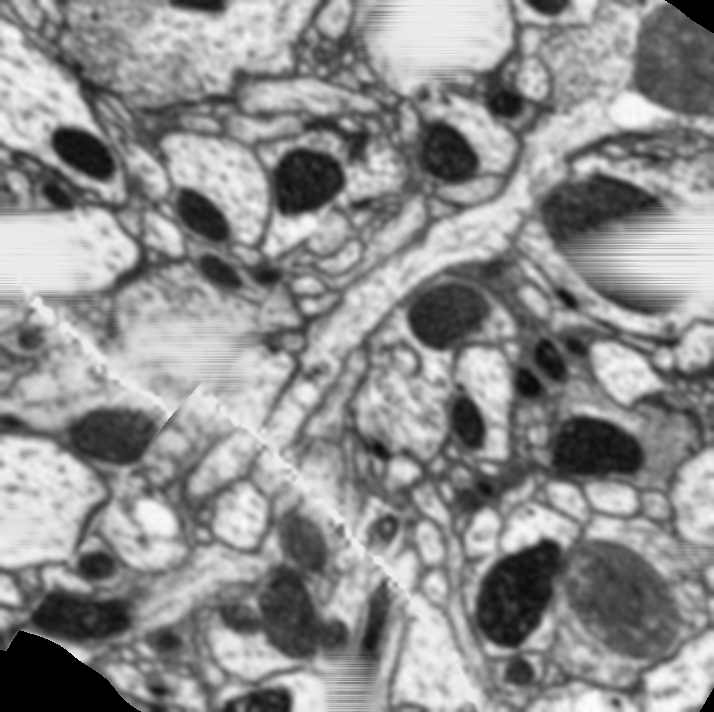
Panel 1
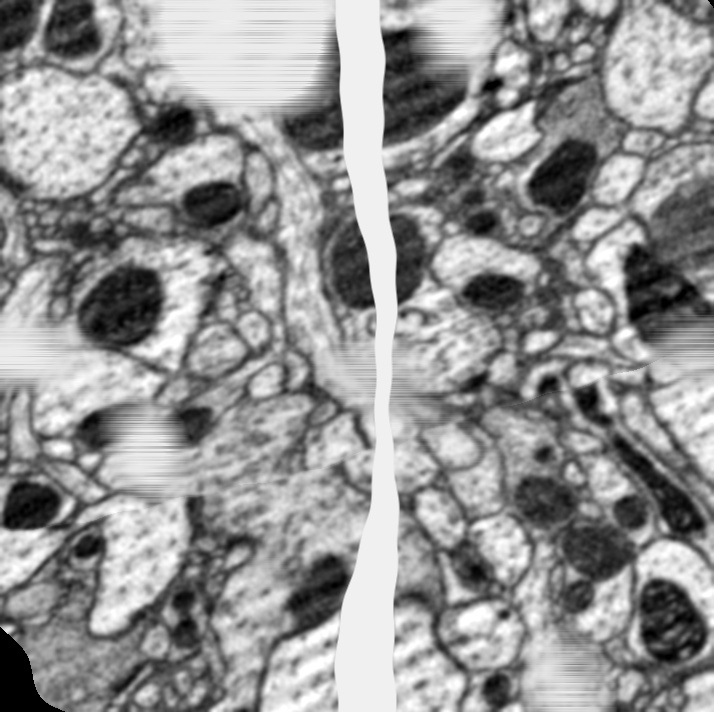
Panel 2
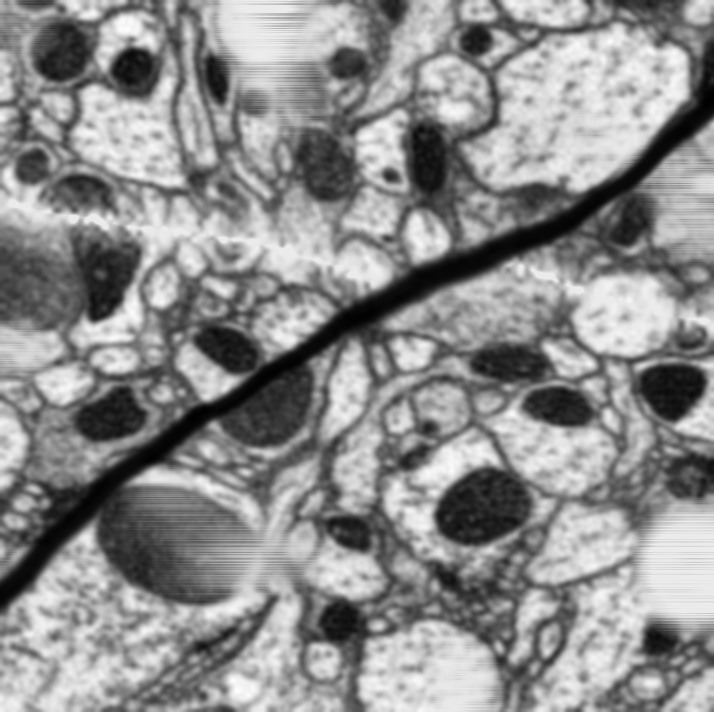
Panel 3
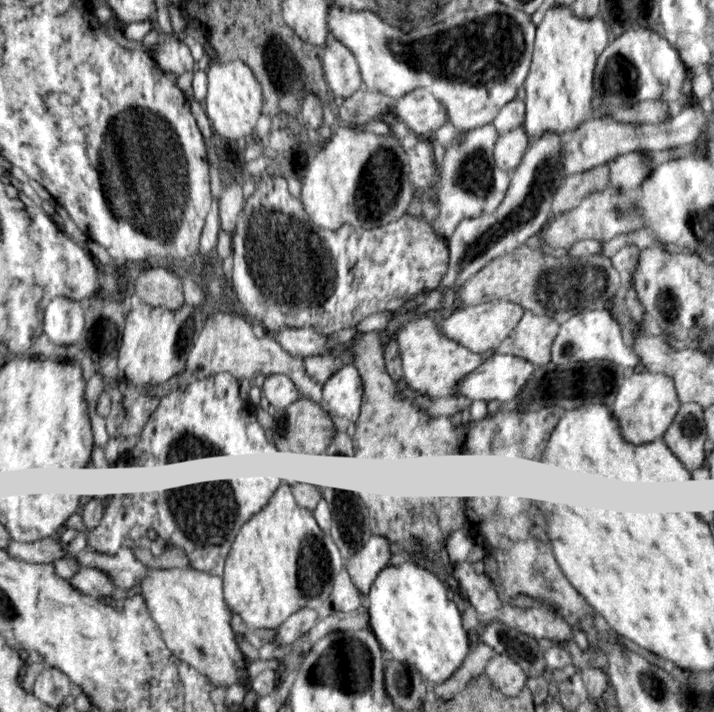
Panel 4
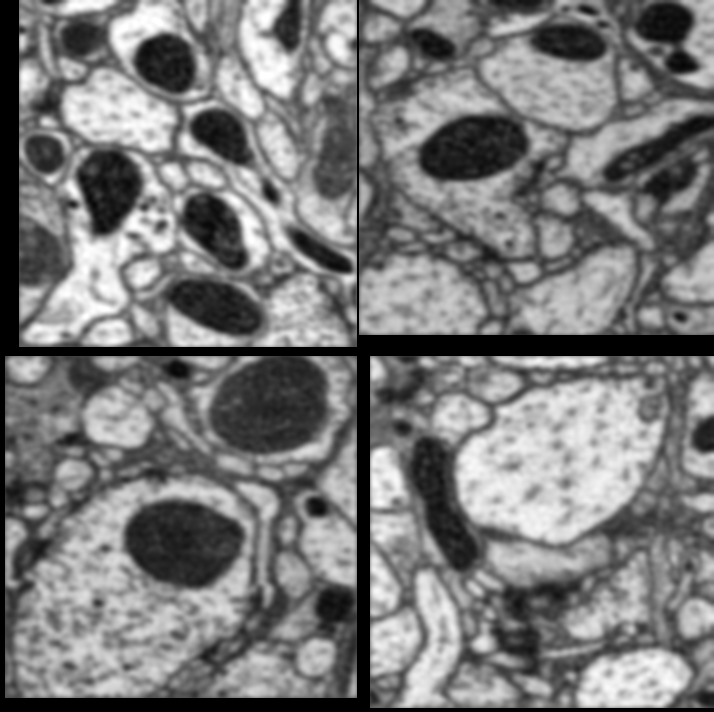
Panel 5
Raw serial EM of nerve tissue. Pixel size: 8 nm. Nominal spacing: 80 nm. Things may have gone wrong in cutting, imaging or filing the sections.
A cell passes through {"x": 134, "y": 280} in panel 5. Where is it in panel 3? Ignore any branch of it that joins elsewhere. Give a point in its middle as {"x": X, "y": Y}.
{"x": 161, "y": 291}

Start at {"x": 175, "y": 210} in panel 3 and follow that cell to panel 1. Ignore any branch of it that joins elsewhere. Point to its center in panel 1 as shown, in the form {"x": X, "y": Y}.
{"x": 430, "y": 545}

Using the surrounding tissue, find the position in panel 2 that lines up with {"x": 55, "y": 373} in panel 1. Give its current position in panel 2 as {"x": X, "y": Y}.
{"x": 228, "y": 619}

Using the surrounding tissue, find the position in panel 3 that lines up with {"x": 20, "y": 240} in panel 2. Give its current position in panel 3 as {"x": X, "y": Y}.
{"x": 527, "y": 618}

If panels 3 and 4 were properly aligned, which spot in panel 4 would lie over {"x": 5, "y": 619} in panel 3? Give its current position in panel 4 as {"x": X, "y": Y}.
{"x": 30, "y": 19}

